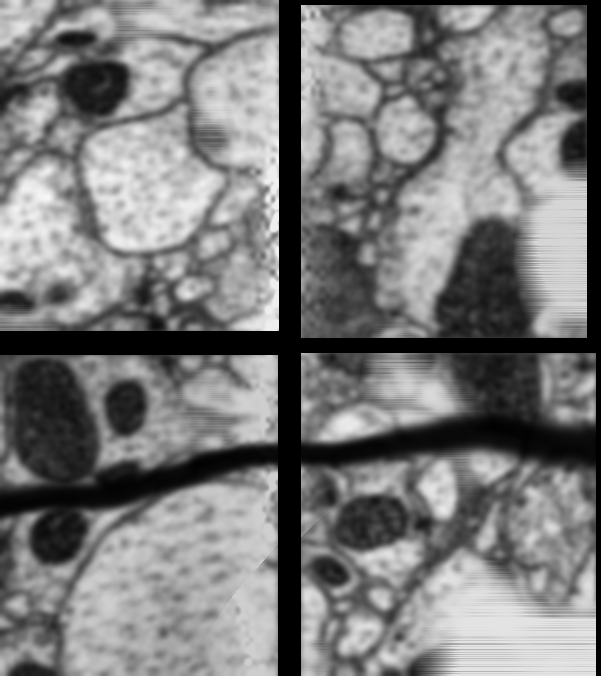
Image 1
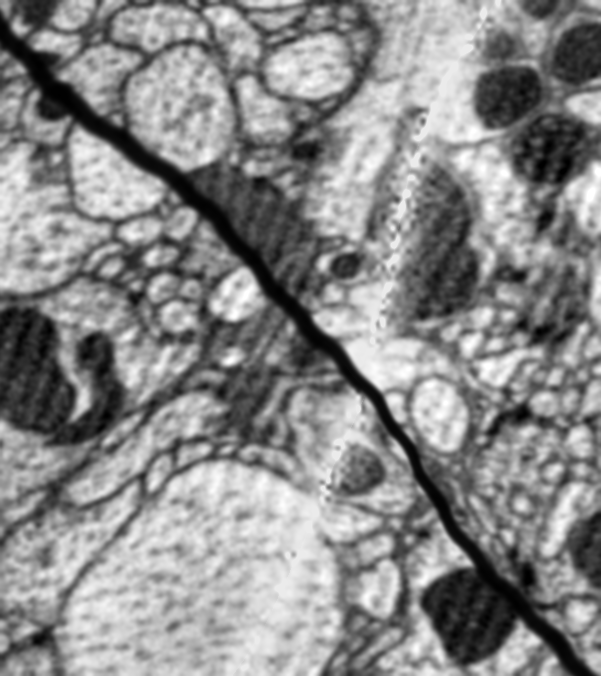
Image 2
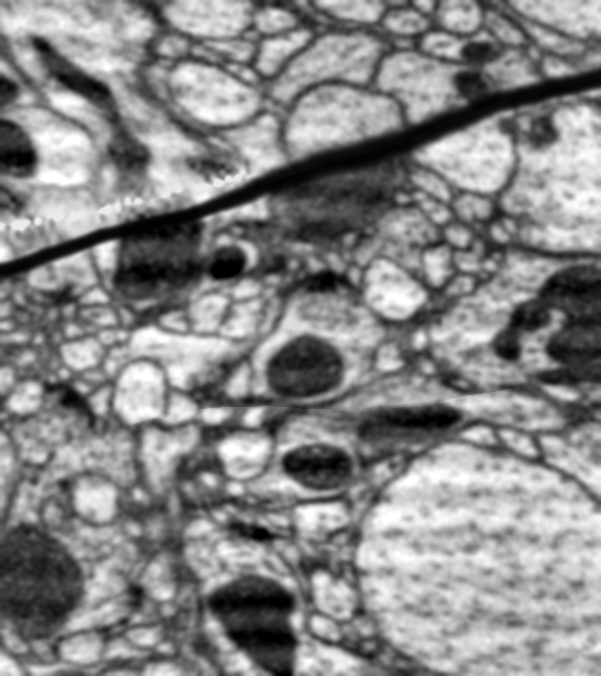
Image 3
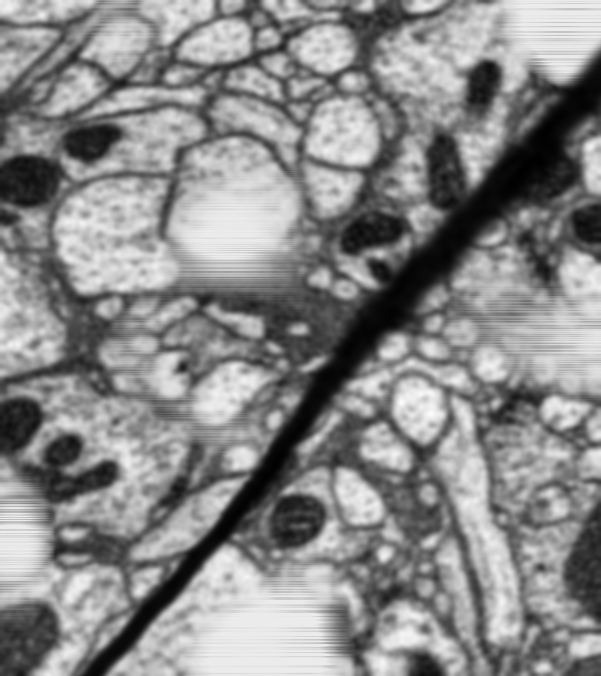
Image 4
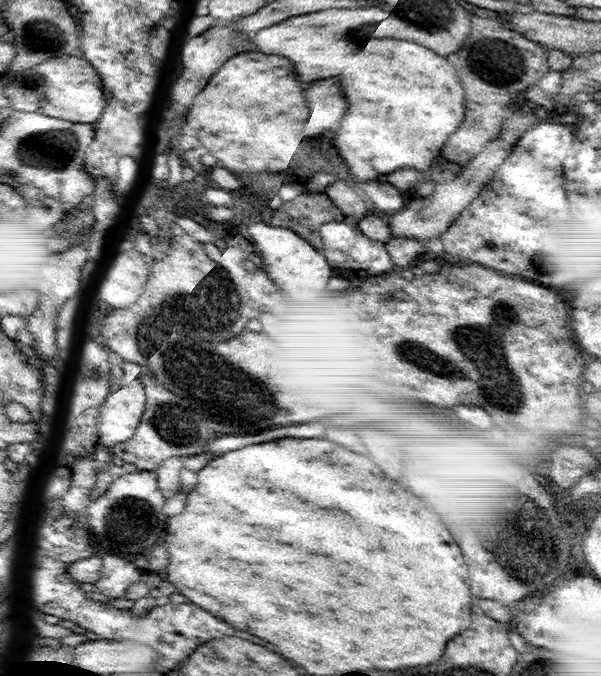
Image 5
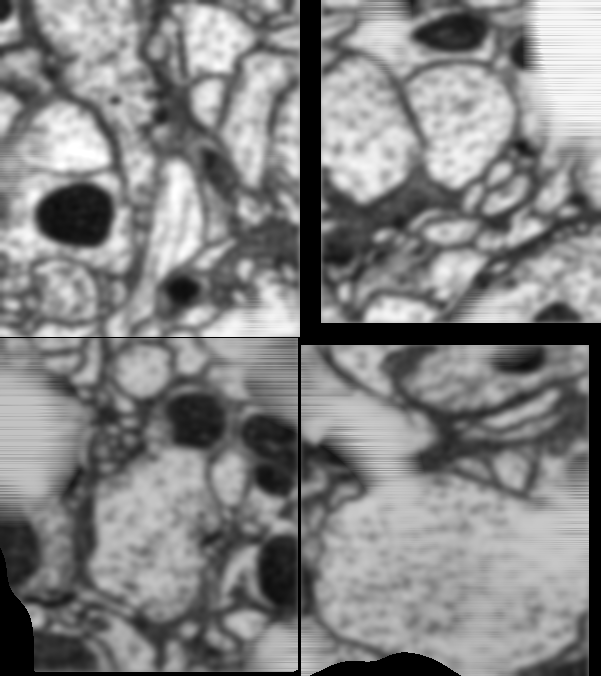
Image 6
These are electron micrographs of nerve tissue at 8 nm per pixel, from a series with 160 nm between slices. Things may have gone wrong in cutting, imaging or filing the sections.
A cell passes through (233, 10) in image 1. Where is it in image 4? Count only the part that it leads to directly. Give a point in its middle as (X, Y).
(228, 113)

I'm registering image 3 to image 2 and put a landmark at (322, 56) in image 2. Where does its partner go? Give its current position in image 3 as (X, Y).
(195, 92)

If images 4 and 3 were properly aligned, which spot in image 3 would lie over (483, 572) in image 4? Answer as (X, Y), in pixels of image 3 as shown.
(166, 539)

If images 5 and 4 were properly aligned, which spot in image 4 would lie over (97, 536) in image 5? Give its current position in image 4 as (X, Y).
(368, 649)

